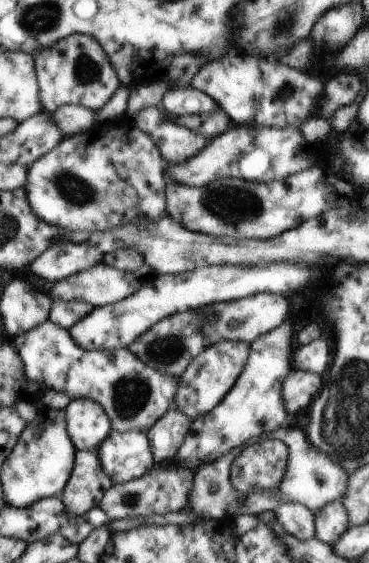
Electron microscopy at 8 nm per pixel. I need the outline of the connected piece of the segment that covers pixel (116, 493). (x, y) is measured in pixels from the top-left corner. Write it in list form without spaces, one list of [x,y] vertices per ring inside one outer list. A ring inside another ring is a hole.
[[[155,464],[144,476],[128,482],[116,483],[108,489],[107,495],[101,498],[99,508],[107,513],[111,520],[149,515],[177,513],[190,503],[195,473],[179,466],[166,468]]]

